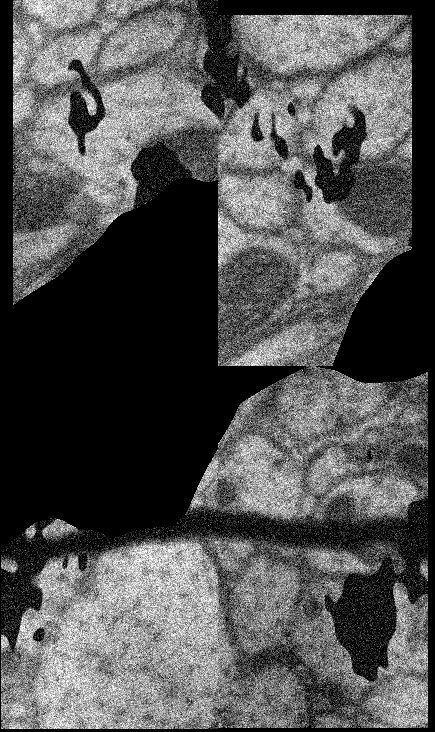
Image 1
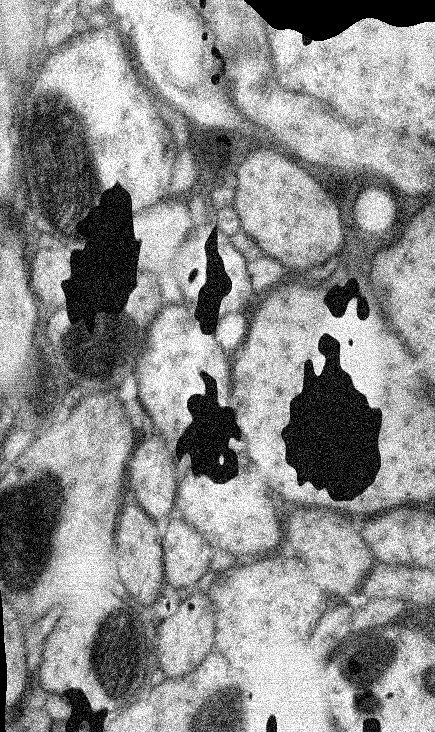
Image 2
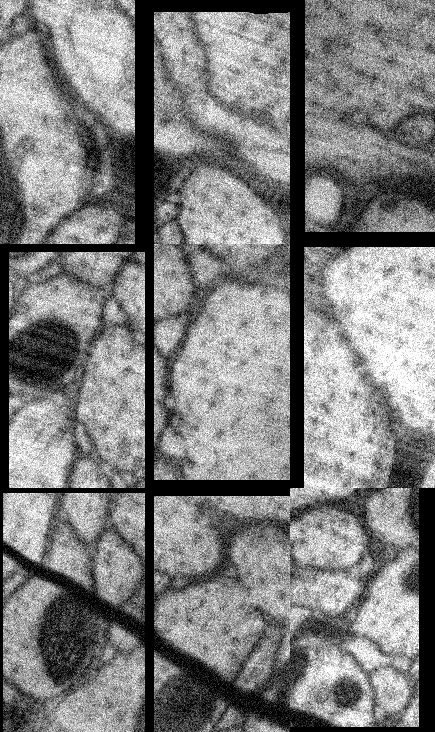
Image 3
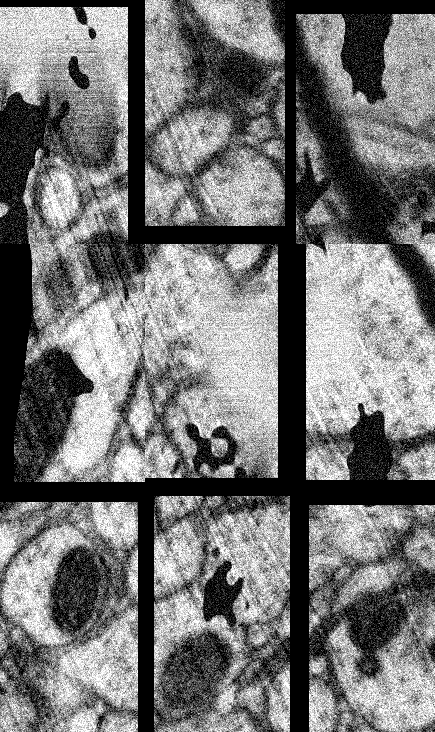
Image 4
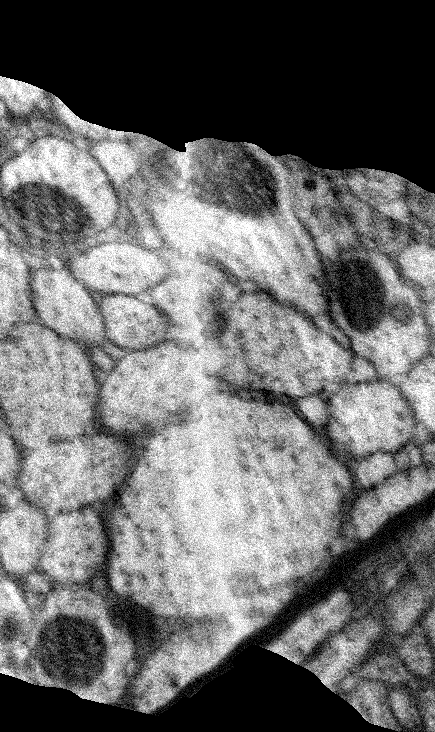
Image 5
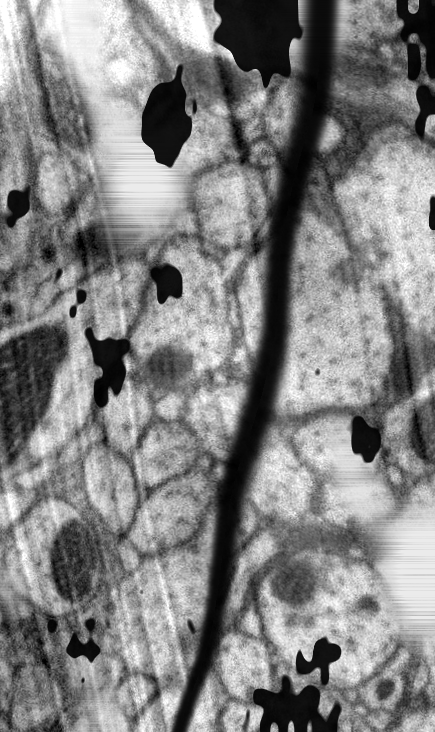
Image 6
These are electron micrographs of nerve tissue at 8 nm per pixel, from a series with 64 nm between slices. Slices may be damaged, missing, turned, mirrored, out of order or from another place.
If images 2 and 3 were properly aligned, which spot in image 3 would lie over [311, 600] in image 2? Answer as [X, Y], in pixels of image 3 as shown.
[245, 622]

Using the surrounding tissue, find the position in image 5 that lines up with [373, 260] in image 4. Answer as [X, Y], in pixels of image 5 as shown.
[298, 514]

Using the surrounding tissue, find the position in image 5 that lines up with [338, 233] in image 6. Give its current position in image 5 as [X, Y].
[288, 583]

